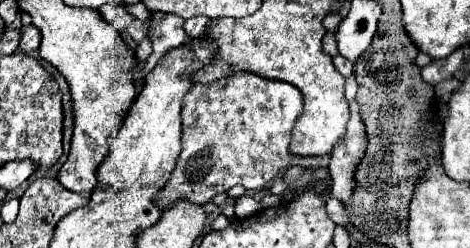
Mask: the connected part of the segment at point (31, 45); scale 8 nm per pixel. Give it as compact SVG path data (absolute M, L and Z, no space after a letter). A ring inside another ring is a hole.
M24 26L22 28L22 40L20 40L20 50L22 52L34 52L38 50L42 40L40 30L36 30L36 26Z

